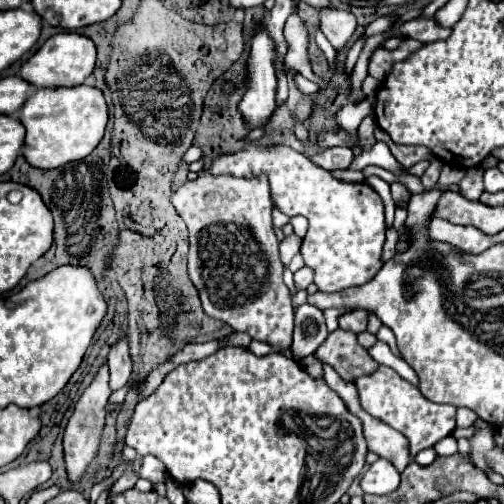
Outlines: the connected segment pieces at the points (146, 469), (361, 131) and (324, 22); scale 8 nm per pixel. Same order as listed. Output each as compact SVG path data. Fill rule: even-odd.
M145 455L143 457L143 465L139 469L139 477L155 483L165 483L165 465L161 465L161 461L153 455Z
M372 115L365 117L358 127L359 140L361 142L362 150L369 151L376 143L374 131L377 127L375 119Z
M335 7L321 11L321 31L333 45L337 53L347 45L351 35L355 33L355 15L349 11L339 11Z

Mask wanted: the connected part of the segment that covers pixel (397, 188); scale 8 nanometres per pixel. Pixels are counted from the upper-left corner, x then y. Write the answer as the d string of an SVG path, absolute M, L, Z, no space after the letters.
M391 183L391 193L393 193L395 203L399 203L399 205L403 203L403 207L407 209L409 199L411 199L411 191L403 183Z

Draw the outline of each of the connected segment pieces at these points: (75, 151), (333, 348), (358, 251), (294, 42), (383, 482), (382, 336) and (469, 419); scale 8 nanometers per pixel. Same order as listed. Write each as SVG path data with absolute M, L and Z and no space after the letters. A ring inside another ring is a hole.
M91 85L37 89L21 107L21 123L27 129L23 155L39 169L57 169L65 163L87 157L103 139L109 121L105 95Z
M333 331L313 353L317 361L331 365L345 381L355 381L357 377L371 375L379 363L369 355L365 347L359 345L357 335L349 331Z
M249 147L239 153L223 155L217 157L211 165L213 175L233 175L233 177L243 177L243 179L253 179L265 175L271 187L271 199L273 205L289 217L294 215L305 215L309 221L309 231L303 239L301 245L301 255L305 265L315 269L313 282L319 291L343 291L347 287L357 287L365 285L375 277L375 261L383 261L383 245L385 245L385 209L381 197L367 187L365 183L343 183L337 181L329 175L329 171L317 167L311 163L303 153L297 153L291 147L269 147L269 149L259 149L259 147Z
M299 15L289 17L285 27L283 27L283 35L285 35L285 41L289 45L289 49L285 53L283 73L289 73L291 69L297 69L297 71L301 71L305 78L319 84L320 91L324 90L329 81L313 75L311 63L309 63L309 33L307 33L307 25L303 23L303 19Z
M377 459L361 479L361 487L369 495L389 495L399 487L399 471L385 459Z
M382 325L382 327L379 329L379 331L376 334L376 337L378 340L385 341L391 348L391 351L398 357L400 356L399 350L396 345L396 339L391 331L387 326Z
M457 407L457 427L471 427L477 421L477 413L467 407Z

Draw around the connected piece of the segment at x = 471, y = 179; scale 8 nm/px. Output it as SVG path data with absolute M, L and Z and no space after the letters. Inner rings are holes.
M473 167L467 169L463 181L461 181L461 193L469 199L479 199L483 193L483 169Z

